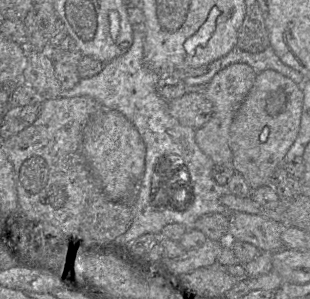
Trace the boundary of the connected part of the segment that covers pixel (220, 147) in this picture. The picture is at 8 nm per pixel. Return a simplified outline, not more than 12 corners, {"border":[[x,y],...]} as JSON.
{"border":[[220,70],[205,87],[211,119],[196,142],[215,164],[232,166],[230,127],[257,74]]}

